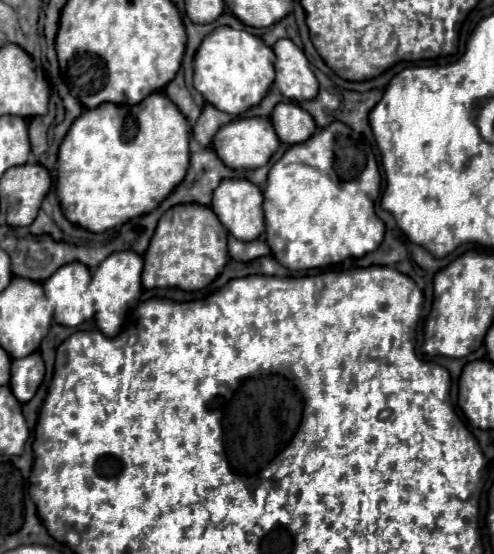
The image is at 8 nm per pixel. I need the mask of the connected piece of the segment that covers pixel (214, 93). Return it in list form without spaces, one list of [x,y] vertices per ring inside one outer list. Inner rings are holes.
[[[218,27],[204,37],[194,61],[194,87],[216,109],[242,115],[258,105],[274,81],[274,51],[256,35],[236,31],[232,27]]]

